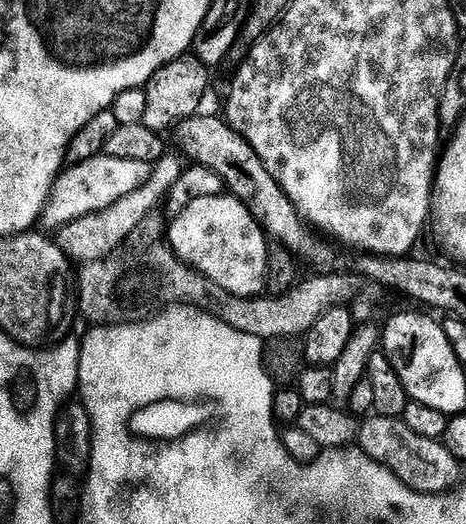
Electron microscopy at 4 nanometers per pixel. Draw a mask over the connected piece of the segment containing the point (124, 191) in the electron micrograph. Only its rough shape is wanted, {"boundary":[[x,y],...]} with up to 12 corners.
{"boundary":[[105,153],[59,174],[41,226],[116,205],[151,164]]}

